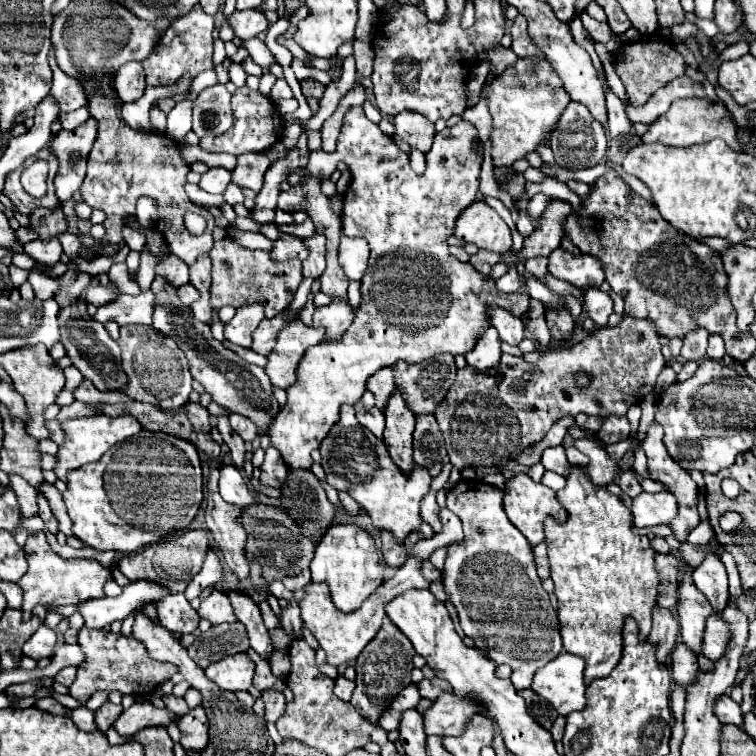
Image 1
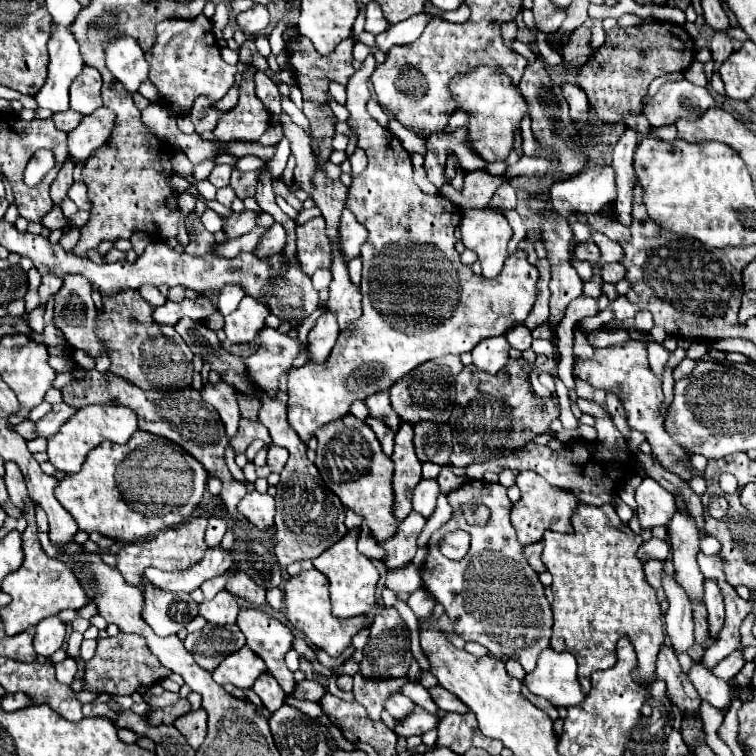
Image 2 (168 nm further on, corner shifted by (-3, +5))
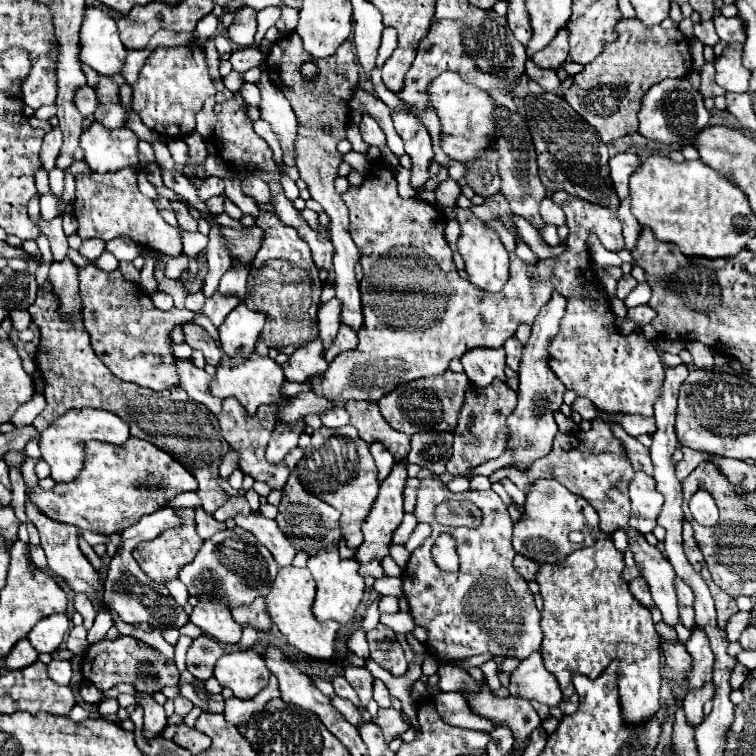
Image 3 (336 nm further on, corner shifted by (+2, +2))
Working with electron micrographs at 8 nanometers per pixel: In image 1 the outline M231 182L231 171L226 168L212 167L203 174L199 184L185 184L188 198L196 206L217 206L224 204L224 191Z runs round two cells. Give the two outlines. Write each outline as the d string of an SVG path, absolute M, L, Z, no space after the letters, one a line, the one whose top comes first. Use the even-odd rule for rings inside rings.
M212 167L203 174L199 182L203 191L212 195L223 195L228 184L231 182L231 171L226 168Z
M186 183L185 191L188 198L190 198L196 206L220 207L220 205L225 202L223 195L212 195L209 192L203 191L199 184Z

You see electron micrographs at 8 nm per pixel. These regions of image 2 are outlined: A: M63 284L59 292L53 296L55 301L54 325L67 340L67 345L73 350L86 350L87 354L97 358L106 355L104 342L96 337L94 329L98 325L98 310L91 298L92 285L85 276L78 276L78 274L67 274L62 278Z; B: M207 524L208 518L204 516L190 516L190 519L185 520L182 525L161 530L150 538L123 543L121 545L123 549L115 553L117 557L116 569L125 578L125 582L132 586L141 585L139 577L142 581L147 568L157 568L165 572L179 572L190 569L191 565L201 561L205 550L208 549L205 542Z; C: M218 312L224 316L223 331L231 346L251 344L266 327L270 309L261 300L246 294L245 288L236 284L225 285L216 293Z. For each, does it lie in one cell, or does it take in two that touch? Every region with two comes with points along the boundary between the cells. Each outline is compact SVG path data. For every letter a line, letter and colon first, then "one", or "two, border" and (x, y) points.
A: one
B: one
C: two, border (246, 294), (232, 311), (223, 315)

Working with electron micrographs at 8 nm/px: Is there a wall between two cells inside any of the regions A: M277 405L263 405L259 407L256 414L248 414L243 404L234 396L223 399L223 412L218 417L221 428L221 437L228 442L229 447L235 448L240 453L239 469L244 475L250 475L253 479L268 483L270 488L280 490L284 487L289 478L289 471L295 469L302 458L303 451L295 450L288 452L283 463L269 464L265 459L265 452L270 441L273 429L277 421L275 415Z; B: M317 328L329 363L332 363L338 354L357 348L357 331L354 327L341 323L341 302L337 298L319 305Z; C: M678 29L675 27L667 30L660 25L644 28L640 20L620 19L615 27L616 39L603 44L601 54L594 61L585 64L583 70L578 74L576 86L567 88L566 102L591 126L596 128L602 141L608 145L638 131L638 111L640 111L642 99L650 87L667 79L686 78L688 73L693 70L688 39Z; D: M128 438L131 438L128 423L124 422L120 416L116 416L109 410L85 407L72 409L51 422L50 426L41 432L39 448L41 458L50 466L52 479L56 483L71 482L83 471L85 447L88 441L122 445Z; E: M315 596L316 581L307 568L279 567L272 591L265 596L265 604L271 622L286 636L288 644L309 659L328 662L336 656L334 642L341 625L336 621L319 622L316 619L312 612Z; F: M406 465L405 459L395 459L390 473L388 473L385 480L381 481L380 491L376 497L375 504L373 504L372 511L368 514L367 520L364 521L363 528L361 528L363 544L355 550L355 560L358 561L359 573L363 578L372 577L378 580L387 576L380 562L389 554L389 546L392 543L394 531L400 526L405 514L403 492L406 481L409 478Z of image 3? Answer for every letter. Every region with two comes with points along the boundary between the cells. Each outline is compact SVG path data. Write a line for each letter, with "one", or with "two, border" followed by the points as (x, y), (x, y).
A: one
B: two, border (340, 322), (337, 332), (332, 337), (331, 343), (325, 351)
C: one
D: one
E: one
F: one

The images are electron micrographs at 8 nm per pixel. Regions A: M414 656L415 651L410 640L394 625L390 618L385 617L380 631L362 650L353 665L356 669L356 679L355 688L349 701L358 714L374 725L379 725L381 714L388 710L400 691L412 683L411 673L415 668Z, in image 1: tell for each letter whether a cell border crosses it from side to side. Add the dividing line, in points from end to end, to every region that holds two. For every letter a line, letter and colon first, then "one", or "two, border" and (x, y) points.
A: one

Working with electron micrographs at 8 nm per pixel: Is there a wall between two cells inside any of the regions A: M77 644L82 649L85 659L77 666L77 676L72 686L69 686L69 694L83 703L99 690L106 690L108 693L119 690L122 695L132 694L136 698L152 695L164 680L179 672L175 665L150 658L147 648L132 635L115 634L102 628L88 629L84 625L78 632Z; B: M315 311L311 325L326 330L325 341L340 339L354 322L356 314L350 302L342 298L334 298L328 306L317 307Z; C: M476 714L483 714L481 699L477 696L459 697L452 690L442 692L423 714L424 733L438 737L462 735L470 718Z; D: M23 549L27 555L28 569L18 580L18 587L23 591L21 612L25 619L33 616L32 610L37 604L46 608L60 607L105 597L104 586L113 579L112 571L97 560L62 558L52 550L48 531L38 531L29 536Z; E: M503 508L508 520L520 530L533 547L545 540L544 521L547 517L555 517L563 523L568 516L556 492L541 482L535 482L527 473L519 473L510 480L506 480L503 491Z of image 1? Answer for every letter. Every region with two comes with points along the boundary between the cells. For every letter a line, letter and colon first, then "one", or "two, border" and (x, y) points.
A: one
B: one
C: one
D: one
E: one

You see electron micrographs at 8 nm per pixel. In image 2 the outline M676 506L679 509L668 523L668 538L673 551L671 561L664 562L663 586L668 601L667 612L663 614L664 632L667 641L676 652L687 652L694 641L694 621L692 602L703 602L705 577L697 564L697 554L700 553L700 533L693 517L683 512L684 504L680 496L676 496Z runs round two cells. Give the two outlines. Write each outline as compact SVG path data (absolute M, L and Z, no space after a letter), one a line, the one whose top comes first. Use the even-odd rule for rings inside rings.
M676 496L676 506L679 509L673 514L671 521L668 523L668 538L670 549L673 551L671 562L674 563L676 568L676 580L678 585L681 585L682 590L689 596L691 602L703 602L704 597L704 581L705 577L701 574L699 564L697 564L697 554L700 553L700 533L697 530L696 522L693 517L683 512L684 504L680 496Z
M671 561L664 562L663 586L666 599L668 601L667 612L663 614L664 632L666 632L667 641L676 652L687 652L687 649L693 645L694 641L694 621L692 614L692 602L686 592L682 590L676 580L676 568Z

